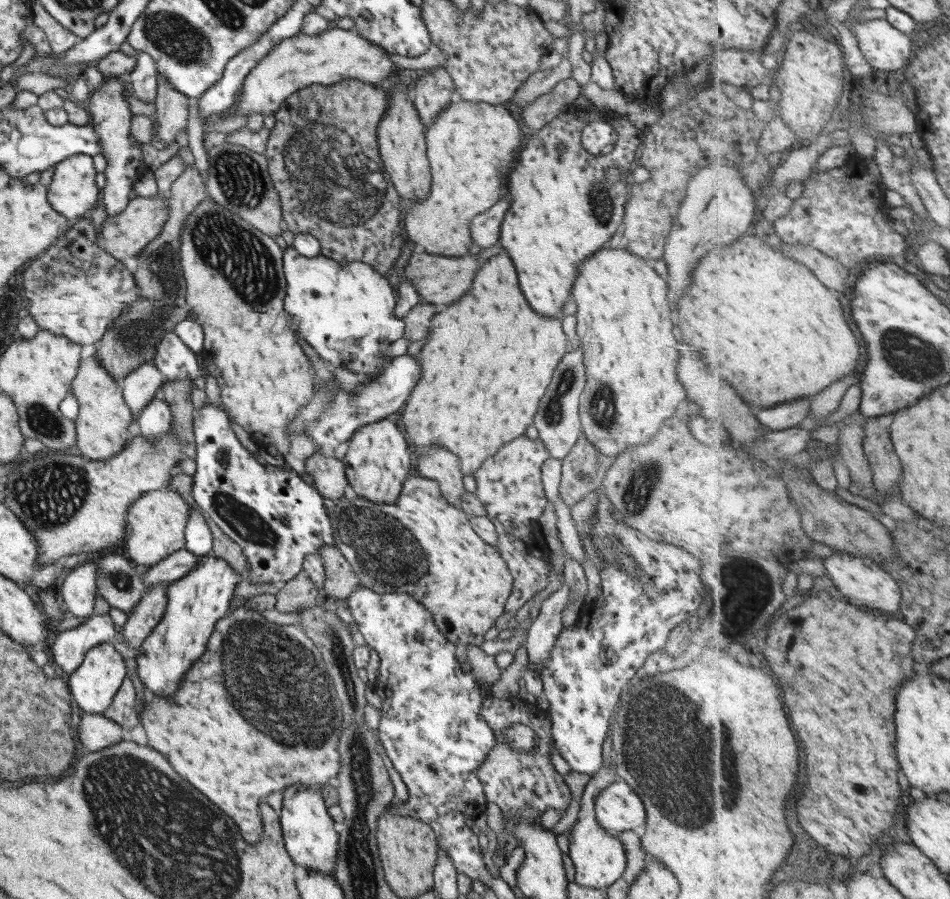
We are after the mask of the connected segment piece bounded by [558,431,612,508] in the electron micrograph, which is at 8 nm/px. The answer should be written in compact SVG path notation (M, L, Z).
M579 432L571 450L560 459L559 497L569 508L580 501L587 493L602 486L605 471L612 460L597 452L591 442Z

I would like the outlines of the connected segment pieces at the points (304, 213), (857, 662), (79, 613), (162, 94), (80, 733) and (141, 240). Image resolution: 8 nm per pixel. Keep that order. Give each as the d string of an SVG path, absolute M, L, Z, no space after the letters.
M357 80L301 88L285 98L273 113L274 126L269 131L262 154L279 195L283 227L294 235L311 234L320 242L320 255L329 260L339 264L363 262L380 275L394 265L405 239L401 228L403 200L379 160L377 124L385 110L386 92Z
M819 592L815 598L809 598L805 604L785 614L785 618L805 620L777 620L771 626L765 654L781 678L781 688L785 690L787 706L791 708L789 712L795 720L793 728L801 736L805 764L809 766L809 778L797 808L799 820L821 846L852 862L859 856L873 852L883 834L897 824L895 816L899 816L903 808L903 792L899 784L901 766L897 760L895 700L899 694L899 684L913 678L918 663L913 655L916 630L912 625L882 611L875 611L875 620L871 610L857 610L851 604L835 600L827 592Z
M87 562L63 579L57 590L57 597L65 608L67 615L75 618L87 618L93 612L95 602L95 566Z
M157 72L157 91L153 101L155 140L166 146L175 141L175 134L187 126L187 104L189 99L172 90Z
M85 712L82 713L81 720L75 726L74 732L79 741L79 749L74 753L74 756L77 757L111 746L115 742L121 741L125 735L121 725L111 719Z
M157 192L156 196L147 198L135 196L128 199L125 208L121 212L107 215L99 231L95 230L95 243L118 261L126 257L134 257L159 234L163 224L165 224L167 214L169 214L167 195Z

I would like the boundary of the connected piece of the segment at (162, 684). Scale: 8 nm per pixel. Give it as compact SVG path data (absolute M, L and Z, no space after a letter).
M211 554L199 558L200 562L196 563L193 571L167 586L161 618L132 654L139 680L154 696L167 698L175 694L185 672L203 654L217 620L228 612L235 585L242 580L223 560Z

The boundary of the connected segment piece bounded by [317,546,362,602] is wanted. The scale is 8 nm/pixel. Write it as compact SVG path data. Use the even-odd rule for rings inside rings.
M319 546L317 554L321 556L324 567L323 592L331 602L345 600L351 592L362 587L349 562L336 547Z

